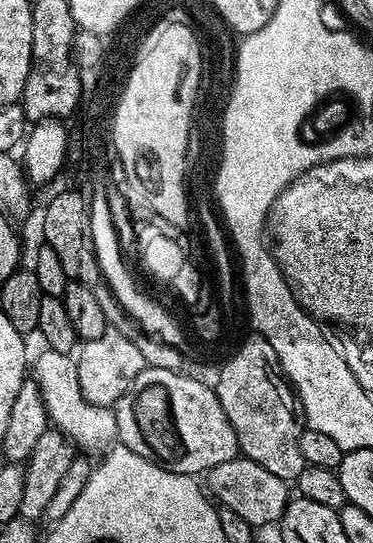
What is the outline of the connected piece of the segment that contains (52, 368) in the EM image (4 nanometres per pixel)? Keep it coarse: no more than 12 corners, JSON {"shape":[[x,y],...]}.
{"shape":[[46,348],[35,380],[74,446],[117,437],[108,408],[79,391],[77,362]]}

